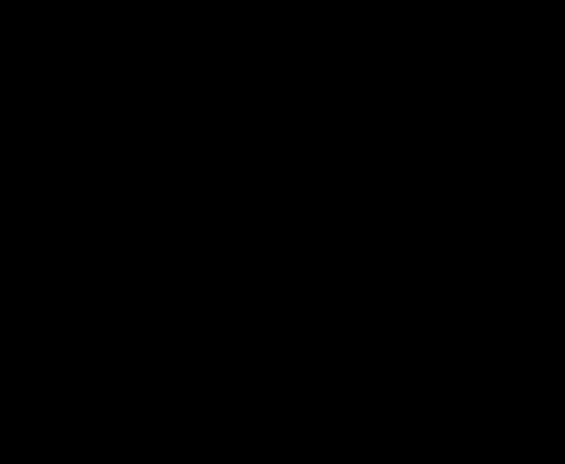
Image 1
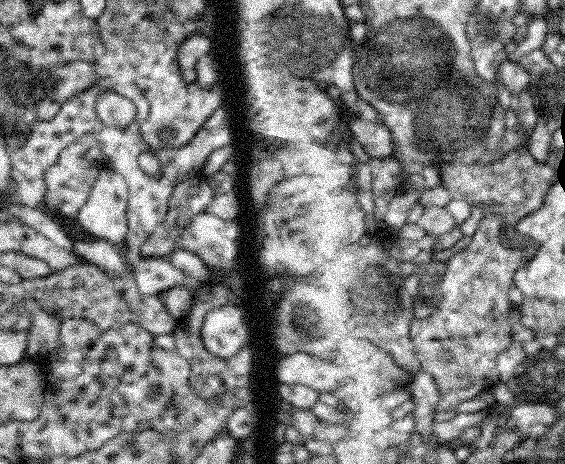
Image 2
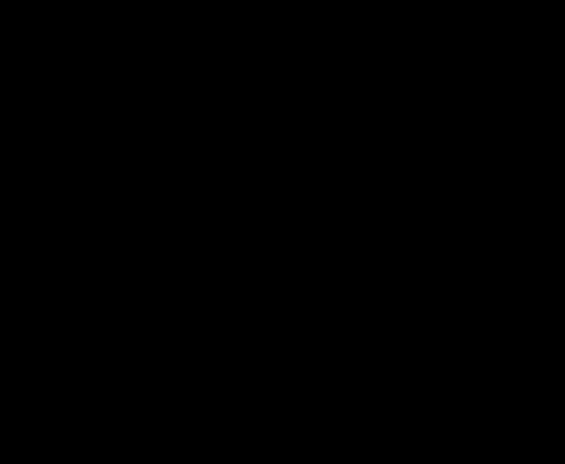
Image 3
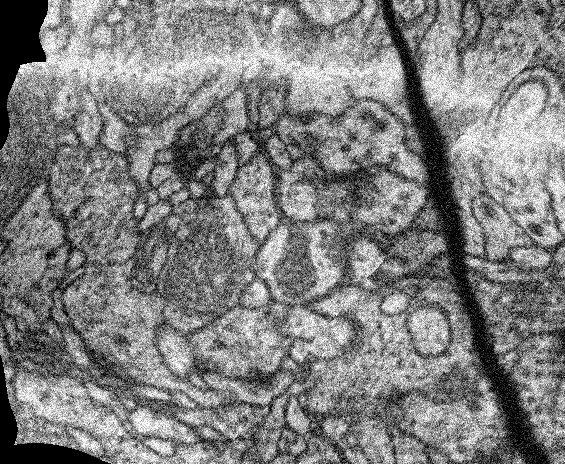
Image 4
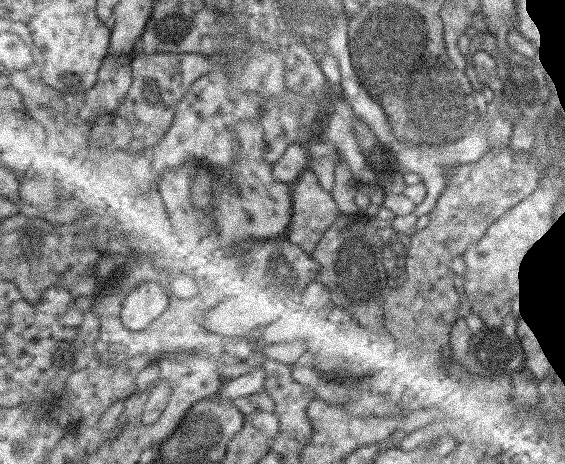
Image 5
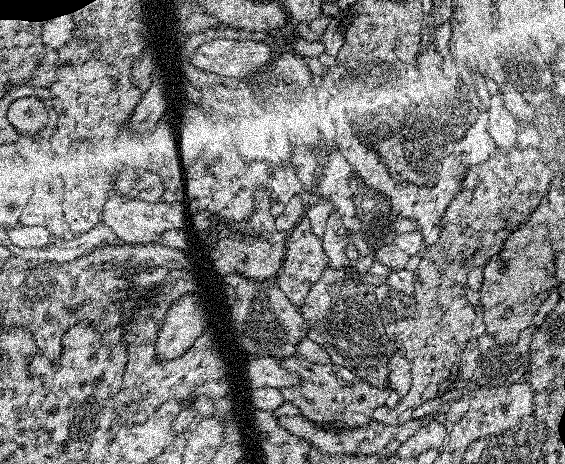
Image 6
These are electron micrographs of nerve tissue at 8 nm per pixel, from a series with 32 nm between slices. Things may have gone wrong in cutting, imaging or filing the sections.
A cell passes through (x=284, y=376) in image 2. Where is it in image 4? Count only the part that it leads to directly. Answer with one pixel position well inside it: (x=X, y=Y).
(x=299, y=323)

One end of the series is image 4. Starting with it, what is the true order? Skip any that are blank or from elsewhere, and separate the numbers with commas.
4, 6, 5, 2

